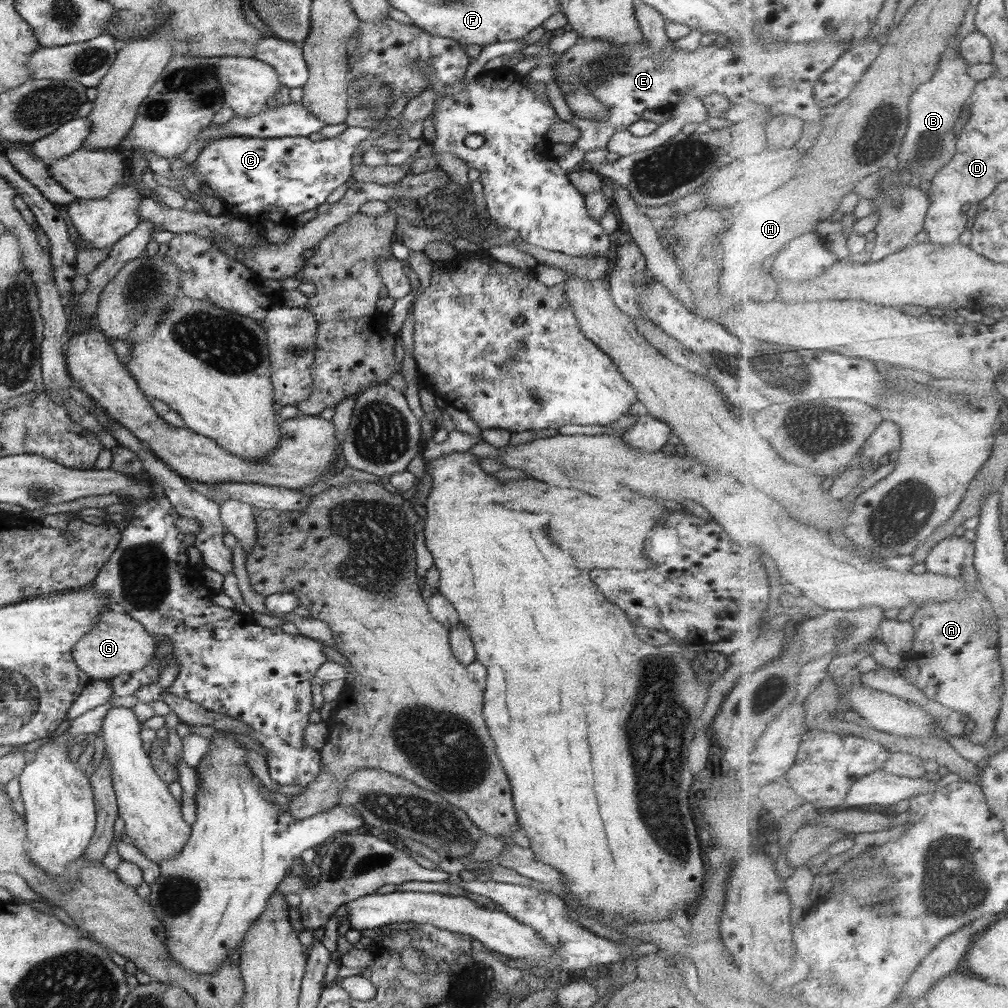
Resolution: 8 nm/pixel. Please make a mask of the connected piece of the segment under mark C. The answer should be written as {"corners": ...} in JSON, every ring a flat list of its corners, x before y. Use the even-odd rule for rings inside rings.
{"corners":[[349,126,336,138,324,138,314,142,304,136,286,136,285,138,245,138,228,137,214,140,202,148,195,161,197,174,204,184,212,188,224,206,227,216,246,221,259,230,264,222,278,222,296,219,300,214,318,209,336,188,352,178,352,156,357,146,370,135,370,130,358,126]]}

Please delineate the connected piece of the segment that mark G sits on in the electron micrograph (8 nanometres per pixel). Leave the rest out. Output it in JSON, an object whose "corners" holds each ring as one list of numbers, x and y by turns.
{"corners":[[104,609,93,630,81,638,72,650,74,663,90,680,106,680,118,674,132,674,147,668,155,657,155,640,138,620,125,612]]}

